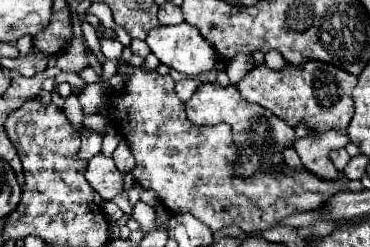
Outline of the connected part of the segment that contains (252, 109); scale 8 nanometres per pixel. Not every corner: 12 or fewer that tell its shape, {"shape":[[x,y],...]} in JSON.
{"shape":[[205,83],[187,117],[195,125],[231,125],[243,165],[281,165],[293,127],[245,101],[237,85]]}

